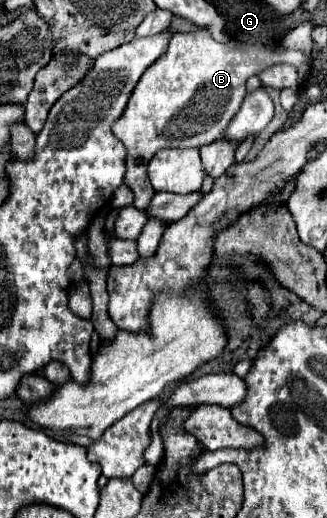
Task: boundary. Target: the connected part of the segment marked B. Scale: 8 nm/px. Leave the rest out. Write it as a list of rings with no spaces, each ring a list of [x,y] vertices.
[[[209,31],[175,33],[169,41],[167,53],[143,73],[123,115],[113,123],[113,135],[127,149],[127,171],[123,183],[135,195],[133,205],[145,211],[155,193],[153,187],[149,187],[147,163],[159,149],[187,149],[217,141],[243,103],[247,77],[277,63],[301,67],[307,60],[305,53],[285,50],[281,46],[239,43],[234,39],[219,43],[211,39]]]

